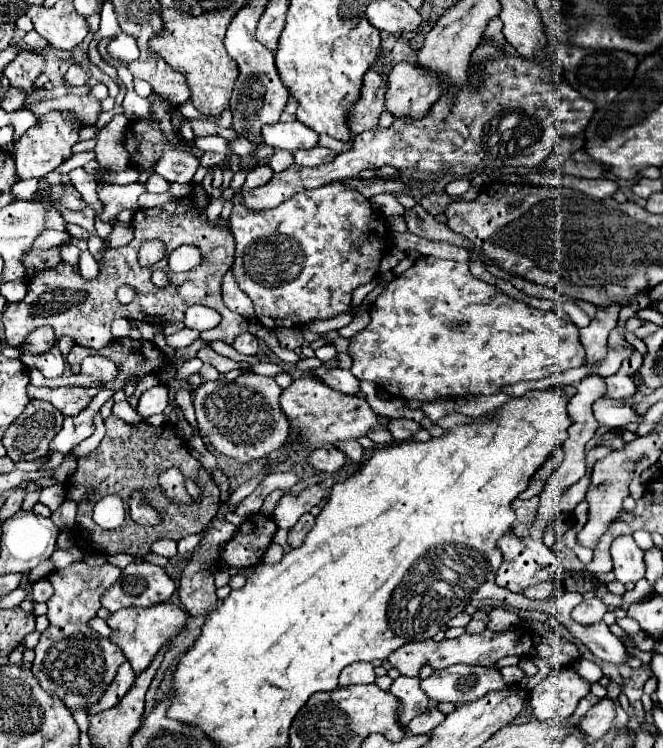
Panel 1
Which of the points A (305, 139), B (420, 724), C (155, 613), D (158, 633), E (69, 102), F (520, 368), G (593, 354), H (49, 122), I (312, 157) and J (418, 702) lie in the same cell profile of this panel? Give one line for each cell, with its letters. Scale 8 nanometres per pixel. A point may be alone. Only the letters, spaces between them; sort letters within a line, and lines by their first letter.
A
B
C D
E
F
G
H
I
J

